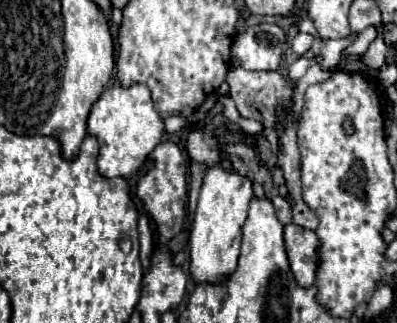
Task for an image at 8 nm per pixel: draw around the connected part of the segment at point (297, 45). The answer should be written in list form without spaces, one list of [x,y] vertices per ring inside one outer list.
[[[298,33],[298,35],[294,37],[292,49],[294,49],[298,55],[302,55],[302,53],[306,53],[306,51],[312,47],[312,43],[314,43],[314,37],[312,37],[312,35],[308,35],[308,33]]]

